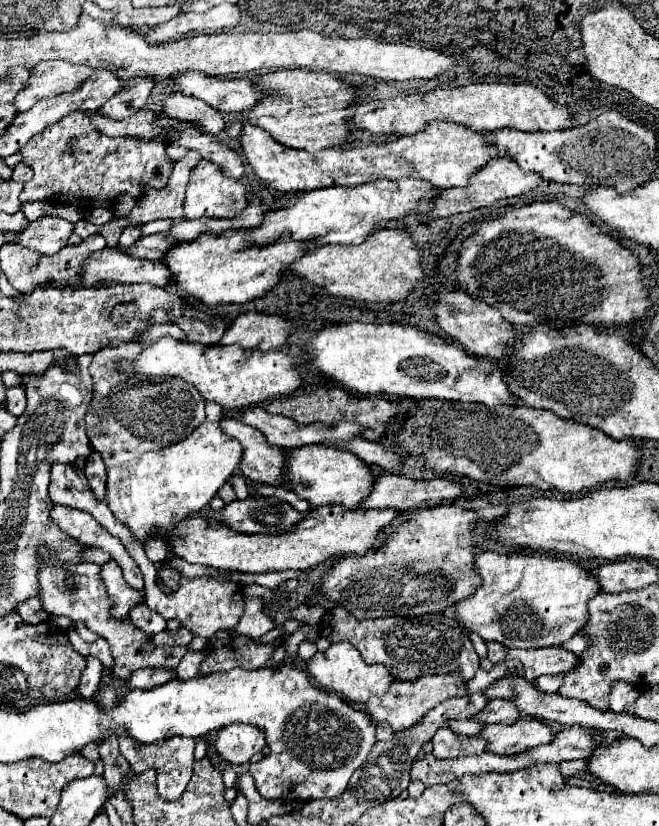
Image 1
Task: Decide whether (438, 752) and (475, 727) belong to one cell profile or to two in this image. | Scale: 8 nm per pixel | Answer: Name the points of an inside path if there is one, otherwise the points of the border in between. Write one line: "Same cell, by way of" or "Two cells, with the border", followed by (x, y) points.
Two cells, with the border (445, 726), (446, 728), (450, 728), (450, 730), (452, 730), (453, 732), (456, 732), (457, 736), (472, 736), (476, 738)

